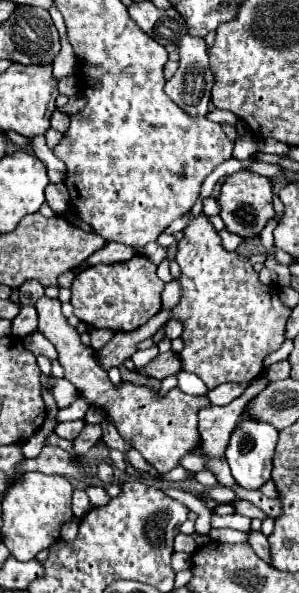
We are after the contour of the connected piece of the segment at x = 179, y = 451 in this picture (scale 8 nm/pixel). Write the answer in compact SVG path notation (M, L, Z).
M44 295L38 299L36 309L40 315L38 331L54 343L60 355L60 365L66 371L66 379L78 389L80 395L88 399L90 405L102 407L112 417L122 439L138 449L158 473L174 469L178 465L178 459L190 453L200 443L198 409L210 405L206 397L186 395L178 387L172 389L166 397L160 397L158 391L152 391L150 387L134 387L130 383L122 383L118 389L114 389L106 371L96 363L94 351L80 343L80 335L76 333L76 329L68 325L66 317L62 317L60 301Z

